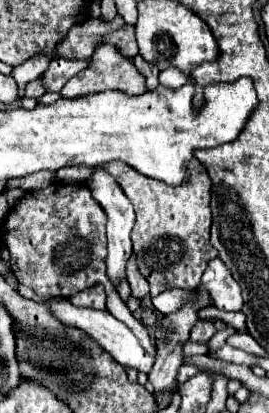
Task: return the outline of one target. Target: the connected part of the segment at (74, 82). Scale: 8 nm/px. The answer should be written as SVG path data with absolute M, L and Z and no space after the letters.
M101 43L95 53L89 59L89 65L79 71L73 79L69 79L69 83L61 89L61 97L73 99L73 97L81 97L87 93L99 93L99 91L107 91L107 89L121 89L127 95L141 95L147 91L145 85L145 77L139 73L139 69L133 65L133 61L129 57L125 57L115 45L107 45Z

